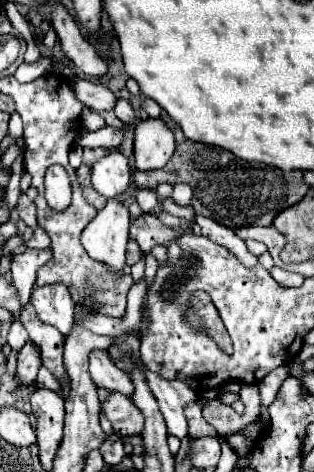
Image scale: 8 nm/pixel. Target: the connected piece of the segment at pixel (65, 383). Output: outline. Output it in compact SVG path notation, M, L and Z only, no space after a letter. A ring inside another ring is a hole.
M31 304L23 306L23 310L21 310L21 322L23 322L25 330L29 332L29 338L41 348L43 366L49 368L49 372L61 382L63 396L69 398L71 384L69 384L69 378L67 378L67 372L65 372L65 364L63 364L65 336L57 328L51 328L47 324L43 324L37 318L37 314L35 314L35 310L33 310Z

